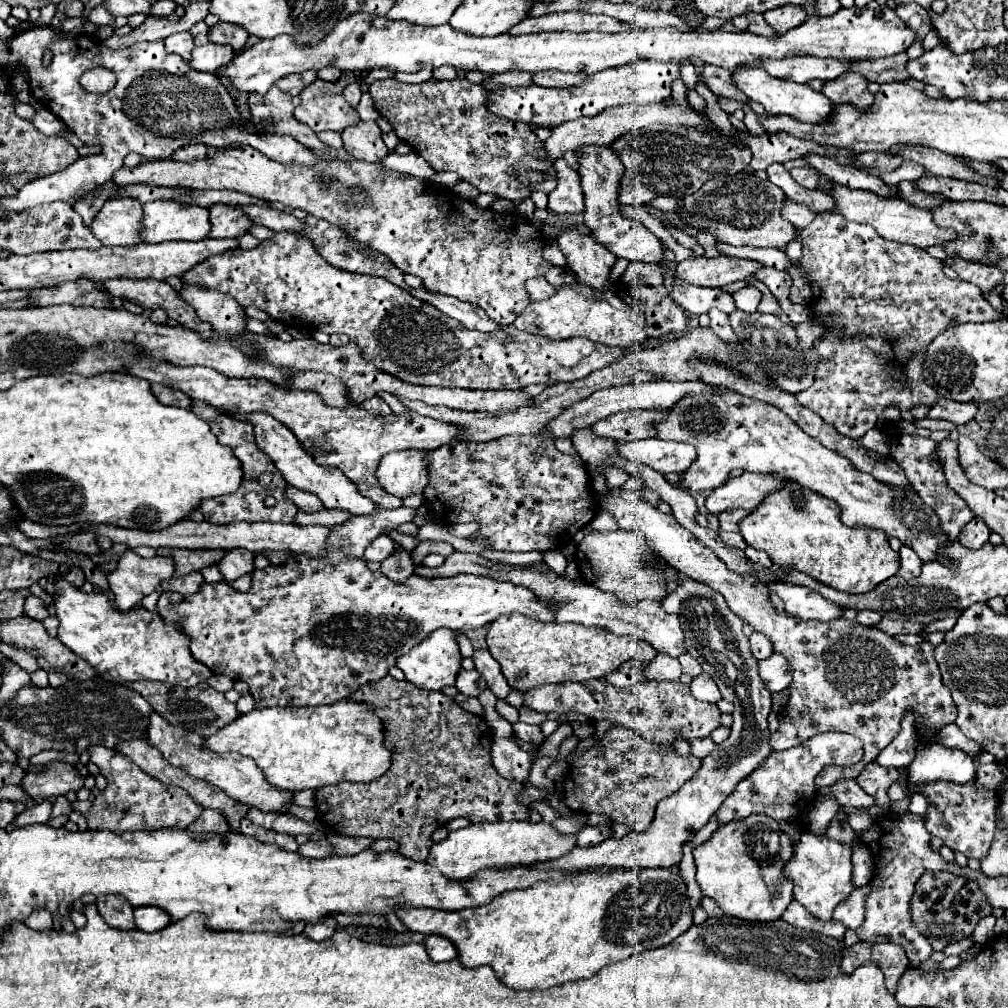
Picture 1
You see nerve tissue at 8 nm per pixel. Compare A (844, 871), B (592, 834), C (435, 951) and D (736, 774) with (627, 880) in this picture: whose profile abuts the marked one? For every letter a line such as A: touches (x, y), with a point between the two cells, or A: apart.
A: apart
B: apart
C: touches (448, 939)
D: touches (649, 867)

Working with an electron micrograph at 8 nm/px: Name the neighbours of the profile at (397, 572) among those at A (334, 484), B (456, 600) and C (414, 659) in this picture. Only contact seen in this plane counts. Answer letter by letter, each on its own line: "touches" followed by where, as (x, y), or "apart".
A: apart
B: touches (392, 579)
C: apart

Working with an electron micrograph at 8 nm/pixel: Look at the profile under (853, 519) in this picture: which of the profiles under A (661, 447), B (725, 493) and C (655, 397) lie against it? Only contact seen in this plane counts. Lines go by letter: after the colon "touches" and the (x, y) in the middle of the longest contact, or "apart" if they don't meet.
A: touches (685, 442)
B: touches (757, 472)
C: touches (686, 396)

